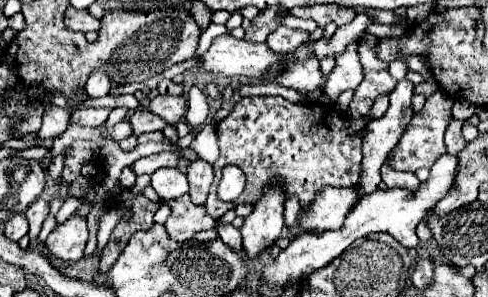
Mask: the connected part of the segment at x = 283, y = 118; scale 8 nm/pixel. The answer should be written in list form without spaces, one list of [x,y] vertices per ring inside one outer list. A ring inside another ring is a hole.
[[[365,35],[359,45],[359,57],[363,65],[365,79],[355,89],[353,99],[345,111],[339,111],[333,105],[319,103],[291,103],[283,97],[243,97],[231,111],[229,117],[217,123],[219,139],[219,159],[213,163],[215,179],[211,183],[205,209],[211,217],[219,219],[225,211],[233,209],[239,203],[255,205],[263,191],[271,185],[279,185],[285,191],[285,199],[297,197],[301,207],[313,201],[315,193],[327,185],[349,187],[357,185],[361,177],[361,141],[363,129],[349,135],[349,125],[357,119],[365,119],[379,95],[389,95],[397,81],[389,75],[389,63],[379,61],[375,53],[375,41],[381,41],[375,35]],[[223,165],[237,165],[247,175],[245,191],[231,203],[225,203],[217,197],[217,185],[221,179]]]

